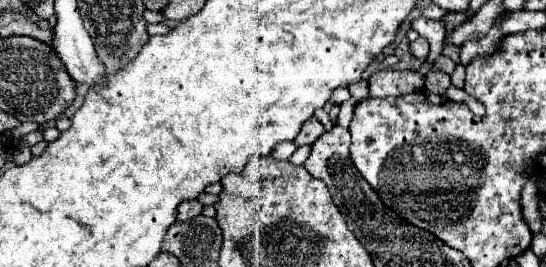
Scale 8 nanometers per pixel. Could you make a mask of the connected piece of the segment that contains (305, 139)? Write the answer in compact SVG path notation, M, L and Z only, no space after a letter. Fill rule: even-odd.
M309 118L305 124L303 124L303 128L301 128L301 132L297 134L297 138L293 140L297 146L305 146L305 144L313 144L321 134L325 132L325 128L323 128L323 124L317 120L317 118Z

